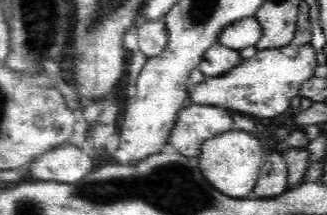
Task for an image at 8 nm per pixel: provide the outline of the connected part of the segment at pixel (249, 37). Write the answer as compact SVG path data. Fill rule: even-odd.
M248 16L224 28L215 42L240 50L257 44L262 34L263 29L259 21L254 16Z

